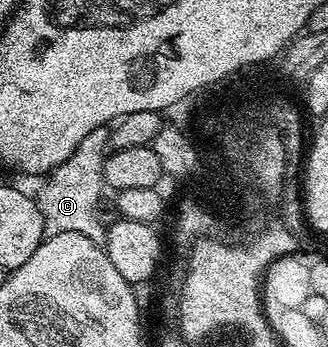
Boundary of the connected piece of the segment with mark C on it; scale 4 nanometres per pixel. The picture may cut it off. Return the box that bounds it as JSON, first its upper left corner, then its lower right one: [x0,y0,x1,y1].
[36,126,111,243]

